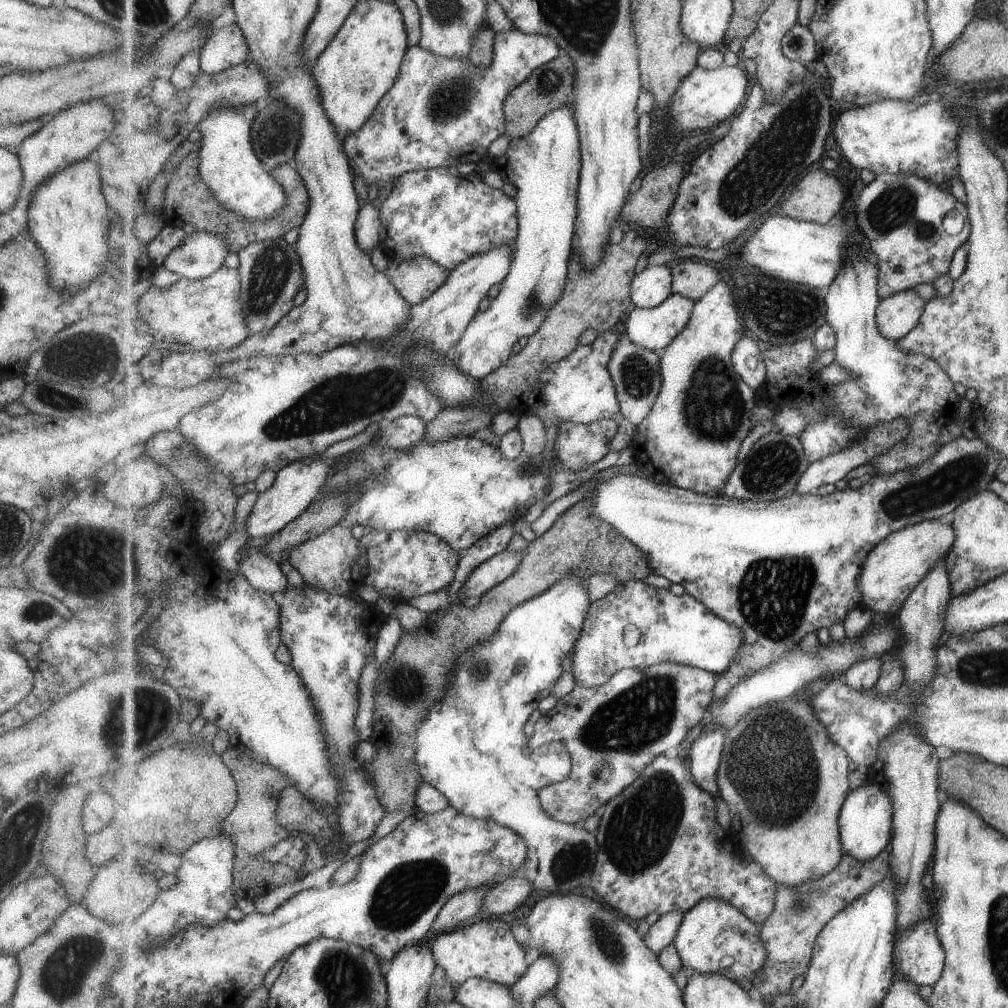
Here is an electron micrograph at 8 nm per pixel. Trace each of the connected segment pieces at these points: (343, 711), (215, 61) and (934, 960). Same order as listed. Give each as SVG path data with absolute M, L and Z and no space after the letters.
M303 582L301 586L288 586L286 593L283 594L283 604L280 614L280 631L282 636L282 642L288 648L290 656L292 657L291 665L293 668L300 674L301 680L304 682L305 688L308 689L309 694L312 695L312 703L316 705L316 708L320 710L320 718L324 721L324 732L328 733L328 749L330 756L332 757L332 772L336 773L336 776L340 779L340 807L336 808L338 814L338 824L340 826L340 832L343 838L343 844L347 844L349 848L355 842L361 842L365 838L371 838L379 826L379 822L383 820L385 816L386 808L380 801L378 795L378 784L379 782L376 778L370 773L370 770L366 767L365 760L362 760L357 755L355 755L355 748L357 748L357 743L361 740L359 738L357 727L356 727L356 718L357 713L360 709L360 698L361 698L361 675L364 671L364 668L367 666L367 663L370 661L370 657L374 654L377 643L378 636L380 634L380 628L382 624L385 624L385 618L390 616L383 615L383 612L377 610L375 603L368 603L363 601L361 598L350 597L349 594L333 594L321 589L317 589L314 586L311 586L307 582Z
M237 23L213 28L200 54L202 70L210 75L247 62L250 54L244 32Z
M935 918L919 921L910 929L899 932L899 938L894 953L897 973L903 973L909 980L916 982L919 986L930 985L933 987L943 976L946 967L946 950L938 935Z

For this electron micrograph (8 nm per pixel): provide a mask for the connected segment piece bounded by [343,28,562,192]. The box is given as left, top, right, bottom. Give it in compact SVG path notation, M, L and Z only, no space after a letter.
M517 28L509 31L508 33L497 33L495 40L492 66L476 65L470 59L470 54L464 57L446 57L445 55L435 54L429 49L420 47L419 45L410 46L408 48L396 83L393 85L393 88L389 90L388 94L384 96L380 102L380 106L377 107L376 111L372 114L372 118L369 119L368 122L365 123L359 130L356 130L355 132L352 132L351 135L347 135L343 138L344 147L352 164L353 170L357 176L360 176L364 180L367 187L373 184L378 188L379 192L379 190L383 190L385 186L389 186L391 183L395 186L396 180L408 172L431 170L441 167L451 168L456 167L457 164L469 162L474 162L479 166L482 161L488 160L487 150L489 150L489 146L491 146L497 138L501 138L503 134L506 134L507 116L504 109L504 102L507 96L511 94L511 91L514 88L523 84L532 75L533 71L536 71L540 66L551 62L551 60L555 60L555 58L559 56L559 52L562 50L560 44L552 36L526 33Z

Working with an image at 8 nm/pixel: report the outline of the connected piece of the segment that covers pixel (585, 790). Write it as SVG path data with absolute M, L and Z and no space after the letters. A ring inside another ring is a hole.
M664 662L649 667L645 671L636 671L635 669L620 670L612 679L609 679L607 684L601 685L600 687L589 688L577 685L573 689L573 692L570 692L563 698L557 700L556 705L550 711L541 715L539 720L535 723L535 733L529 738L528 743L533 749L539 748L539 746L543 746L543 744L549 742L561 742L571 753L573 768L571 774L564 781L549 785L540 790L540 799L542 800L544 809L558 821L577 824L577 822L581 822L581 820L587 820L587 818L593 816L601 806L605 806L611 798L619 796L627 786L631 786L631 784L643 774L643 770L645 770L645 768L647 768L659 755L672 754L680 751L680 749L686 745L687 740L689 740L694 727L701 724L701 721L707 714L710 704L714 701L714 692L718 677L719 676L716 673L706 671L705 669L688 667L672 662Z

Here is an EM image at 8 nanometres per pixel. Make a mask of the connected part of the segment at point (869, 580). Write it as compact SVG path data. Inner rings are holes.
M950 519L914 523L889 535L865 559L859 580L863 607L881 614L899 612L915 587L929 574L929 571L933 570L939 560L943 561L952 551L955 539L956 530Z

